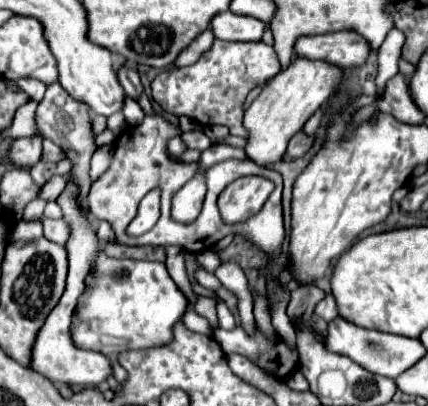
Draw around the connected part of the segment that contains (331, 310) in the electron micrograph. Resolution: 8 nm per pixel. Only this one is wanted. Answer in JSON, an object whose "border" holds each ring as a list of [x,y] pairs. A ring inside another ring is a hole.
{"border":[[[327,295],[327,297],[317,305],[315,315],[319,315],[319,317],[325,319],[325,321],[333,321],[333,317],[337,317],[337,305],[335,305],[333,295]]]}

